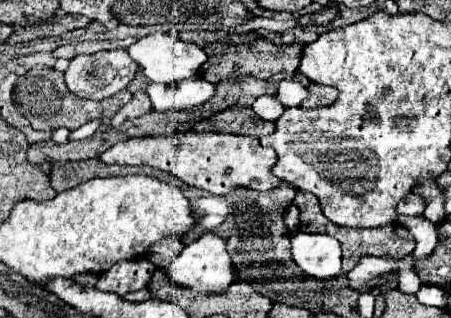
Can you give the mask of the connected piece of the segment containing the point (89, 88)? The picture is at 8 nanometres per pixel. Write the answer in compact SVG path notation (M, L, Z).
M112 49L112 51L100 51L94 55L76 55L70 61L70 67L66 69L66 85L68 89L84 99L106 99L114 93L126 89L126 85L134 79L138 65L130 59L126 49Z

